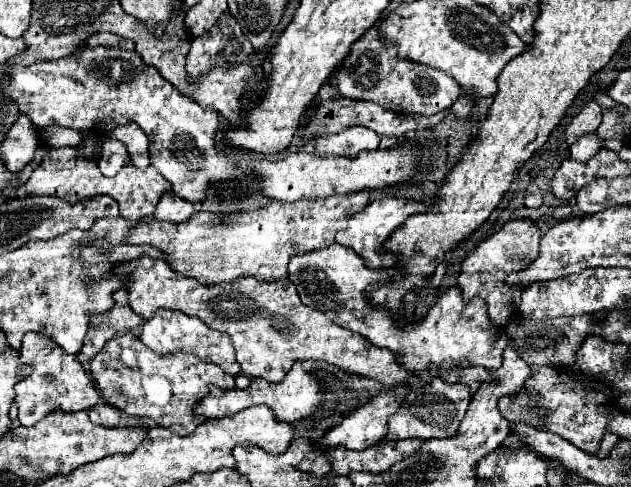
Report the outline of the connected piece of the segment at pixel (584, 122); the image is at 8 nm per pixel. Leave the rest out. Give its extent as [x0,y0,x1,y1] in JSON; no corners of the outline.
[566,101,602,145]

